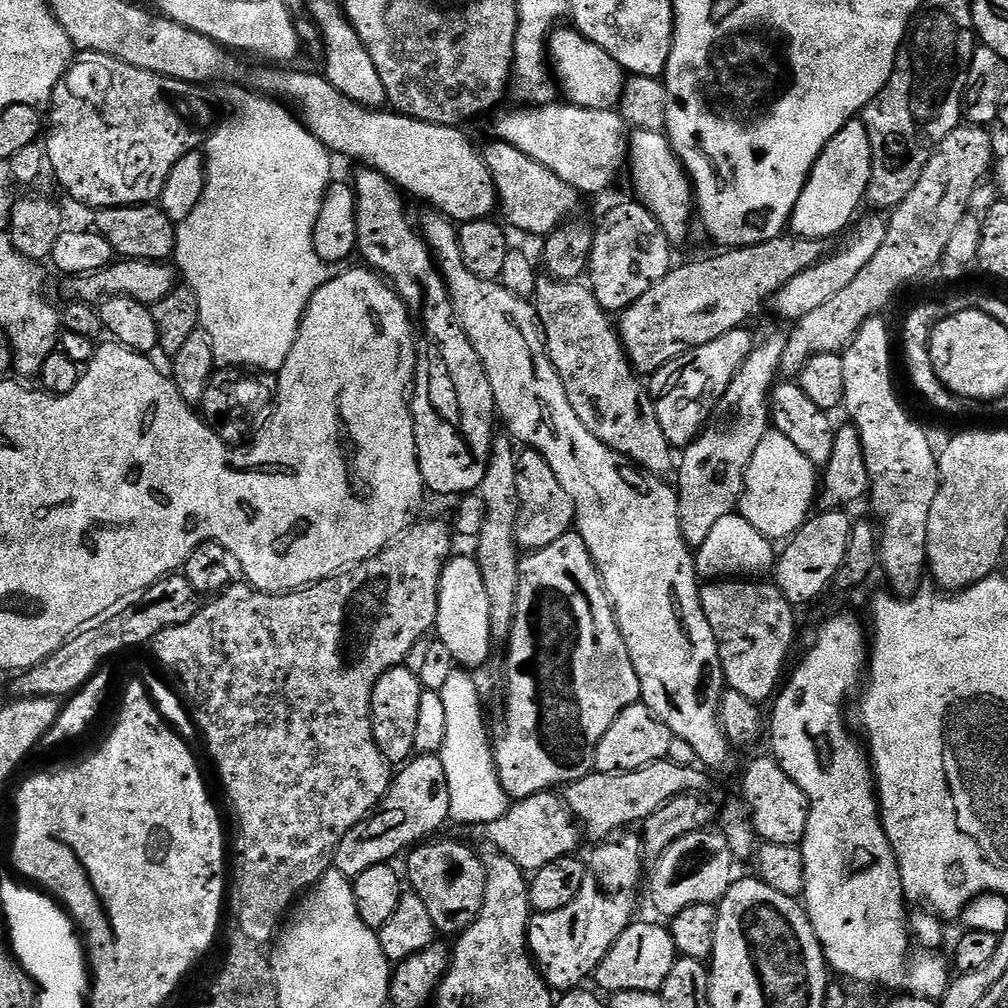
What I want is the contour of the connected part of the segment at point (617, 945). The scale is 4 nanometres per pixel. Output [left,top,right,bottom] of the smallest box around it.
[594,922,678,994]

